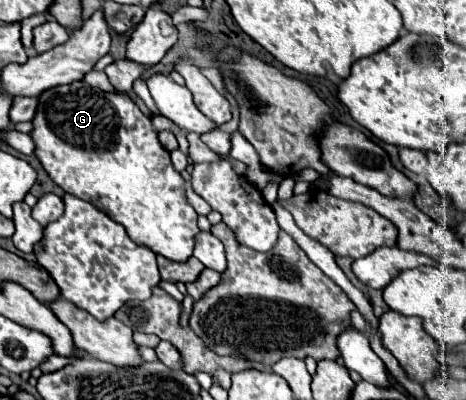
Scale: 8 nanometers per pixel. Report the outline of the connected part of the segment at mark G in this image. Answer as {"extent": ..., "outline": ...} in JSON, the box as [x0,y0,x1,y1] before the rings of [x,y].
{"extent":[30,80,200,262],"outline":[[[76,80],[74,84],[64,84],[50,88],[50,92],[42,92],[42,96],[38,96],[38,112],[32,124],[34,128],[30,136],[36,144],[34,154],[42,162],[48,176],[64,192],[88,200],[98,210],[110,214],[112,220],[126,228],[134,242],[148,246],[152,252],[176,262],[184,262],[192,256],[194,236],[200,228],[196,224],[198,214],[186,200],[186,182],[172,168],[170,152],[160,144],[158,132],[150,126],[150,118],[144,116],[130,98],[104,92],[84,84],[84,80]]]}

